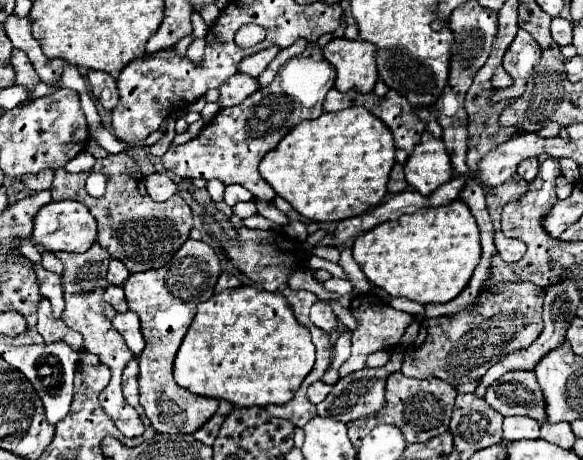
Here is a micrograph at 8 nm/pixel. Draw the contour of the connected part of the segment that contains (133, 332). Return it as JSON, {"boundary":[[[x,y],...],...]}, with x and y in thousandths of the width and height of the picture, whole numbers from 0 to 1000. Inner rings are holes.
{"boundary":[[[228,676],[201,680],[197,693],[194,693],[194,711],[208,724],[208,733],[214,737],[218,754],[225,759],[225,767],[238,776],[242,763],[245,763],[245,754],[249,754],[249,741],[245,741],[242,715],[238,715],[238,689],[235,689],[235,680],[228,680]]]}

